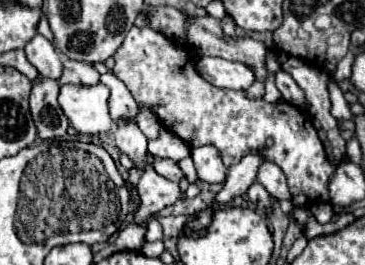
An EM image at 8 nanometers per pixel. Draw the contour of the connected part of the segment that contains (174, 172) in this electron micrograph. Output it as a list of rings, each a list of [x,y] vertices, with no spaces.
[[[169,158],[157,160],[157,162],[153,164],[153,168],[155,168],[161,176],[165,176],[165,178],[169,178],[169,180],[177,182],[177,184],[179,184],[179,180],[183,178],[183,172],[181,172],[181,168],[177,166],[177,162],[175,162],[175,160],[169,160]]]

